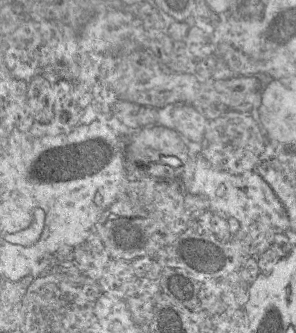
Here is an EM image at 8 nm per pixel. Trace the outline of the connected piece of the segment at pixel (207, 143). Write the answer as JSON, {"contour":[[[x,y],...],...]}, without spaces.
{"contour":[[[229,109],[218,118],[208,121],[203,140],[200,142],[200,155],[216,169],[231,174],[243,174],[255,171],[266,143],[262,127],[252,115]]]}

